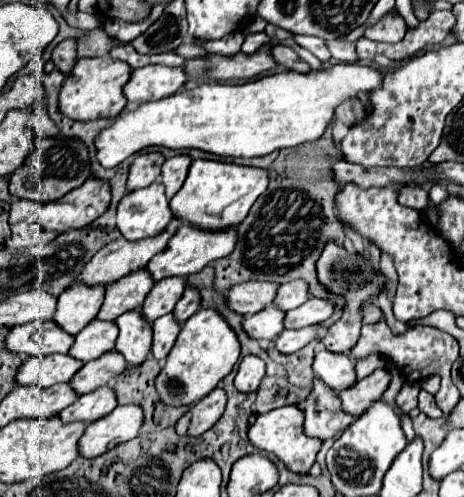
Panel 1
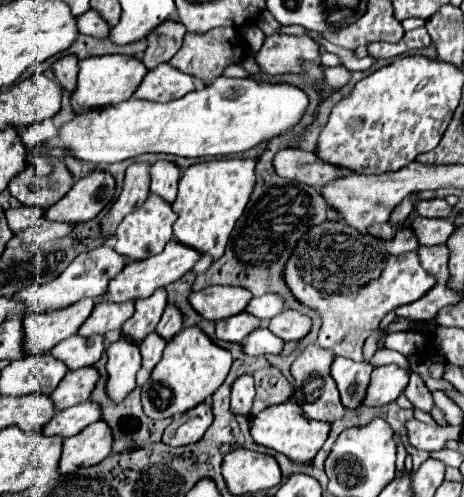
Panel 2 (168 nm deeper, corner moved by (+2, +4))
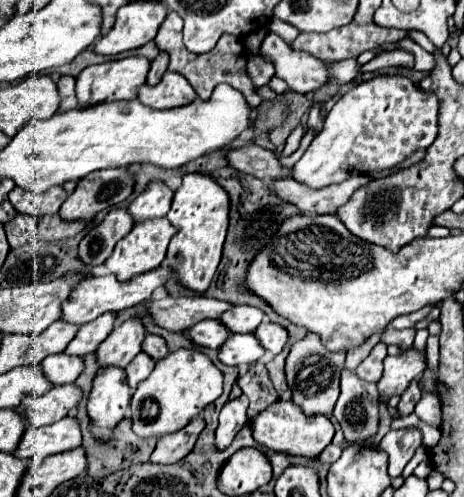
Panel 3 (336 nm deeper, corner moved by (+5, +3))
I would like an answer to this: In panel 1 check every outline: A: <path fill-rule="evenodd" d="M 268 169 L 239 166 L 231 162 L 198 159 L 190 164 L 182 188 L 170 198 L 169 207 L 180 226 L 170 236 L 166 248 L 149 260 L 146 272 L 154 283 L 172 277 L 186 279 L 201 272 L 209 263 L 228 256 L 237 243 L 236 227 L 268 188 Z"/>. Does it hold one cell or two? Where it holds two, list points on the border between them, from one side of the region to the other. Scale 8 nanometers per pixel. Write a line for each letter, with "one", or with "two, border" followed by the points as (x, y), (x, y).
A: two, border (180, 223), (185, 222), (199, 230), (211, 232), (235, 229)

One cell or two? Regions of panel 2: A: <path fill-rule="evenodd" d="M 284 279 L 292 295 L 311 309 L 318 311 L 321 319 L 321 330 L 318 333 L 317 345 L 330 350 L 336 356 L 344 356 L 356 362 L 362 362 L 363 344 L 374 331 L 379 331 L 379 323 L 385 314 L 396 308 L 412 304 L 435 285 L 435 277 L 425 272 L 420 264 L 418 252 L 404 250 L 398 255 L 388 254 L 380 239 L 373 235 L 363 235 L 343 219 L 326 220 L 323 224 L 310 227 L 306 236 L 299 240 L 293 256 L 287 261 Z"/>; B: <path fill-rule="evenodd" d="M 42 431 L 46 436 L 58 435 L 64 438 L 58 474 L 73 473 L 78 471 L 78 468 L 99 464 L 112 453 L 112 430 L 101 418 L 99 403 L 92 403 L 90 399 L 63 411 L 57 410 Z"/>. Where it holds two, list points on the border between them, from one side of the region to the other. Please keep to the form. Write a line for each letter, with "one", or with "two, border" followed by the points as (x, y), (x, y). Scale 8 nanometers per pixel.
A: one
B: two, border (100, 418), (85, 426), (76, 434), (64, 439)

